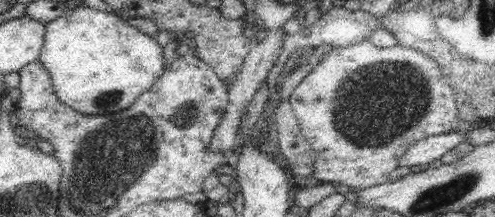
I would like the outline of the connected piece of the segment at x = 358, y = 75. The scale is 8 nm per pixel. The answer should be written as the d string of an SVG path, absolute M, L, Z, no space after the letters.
M366 40L348 47L333 48L324 56L322 61L311 67L311 71L301 80L300 84L293 88L289 96L289 103L293 108L298 121L302 136L310 143L312 150L316 153L316 162L313 170L313 183L322 182L346 185L350 188L366 189L375 185L385 184L389 181L389 174L399 167L399 160L403 154L419 140L426 139L432 135L442 135L454 132L462 120L459 117L459 110L456 106L456 99L450 88L444 83L439 64L419 50L403 48L396 45L393 48L379 48Z

